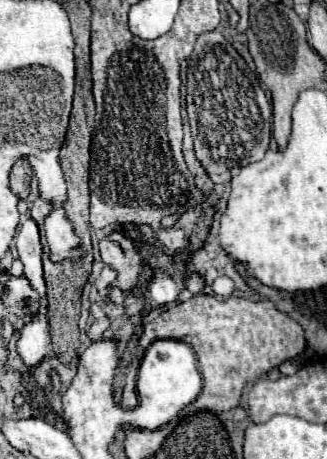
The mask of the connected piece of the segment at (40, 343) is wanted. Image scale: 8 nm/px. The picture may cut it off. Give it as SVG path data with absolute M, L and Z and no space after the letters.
M42 298L42 306L36 318L20 330L18 352L24 364L38 366L48 354L48 344L50 344L50 338L48 338L48 320L46 320L46 300Z

